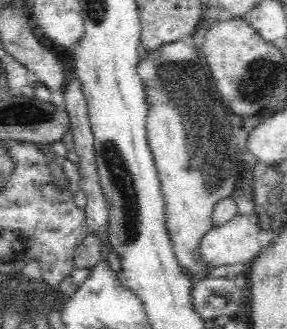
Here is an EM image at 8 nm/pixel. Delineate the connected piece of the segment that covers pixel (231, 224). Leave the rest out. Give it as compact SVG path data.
M236 213L228 223L219 226L213 226L210 231L204 234L198 244L198 256L200 260L208 266L208 268L233 266L236 264L248 264L253 262L260 255L260 243L258 235L262 232L262 228L258 226L257 213L244 216Z

